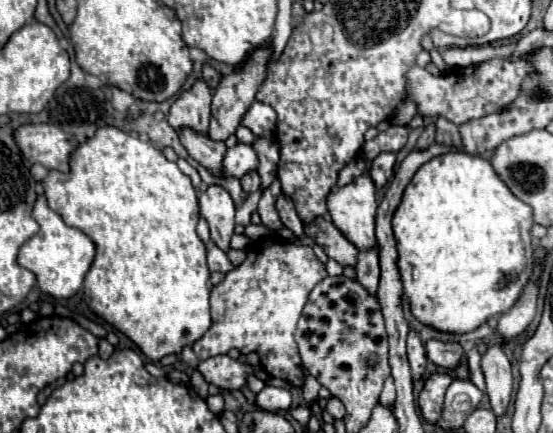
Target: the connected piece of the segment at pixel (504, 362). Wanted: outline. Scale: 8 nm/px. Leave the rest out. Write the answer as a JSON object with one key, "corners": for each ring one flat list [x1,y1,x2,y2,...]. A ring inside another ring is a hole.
{"corners":[[489,347,487,353,481,357,481,369,485,373,491,409,497,417,503,417,509,409,511,391,513,391,511,363,501,347]]}

